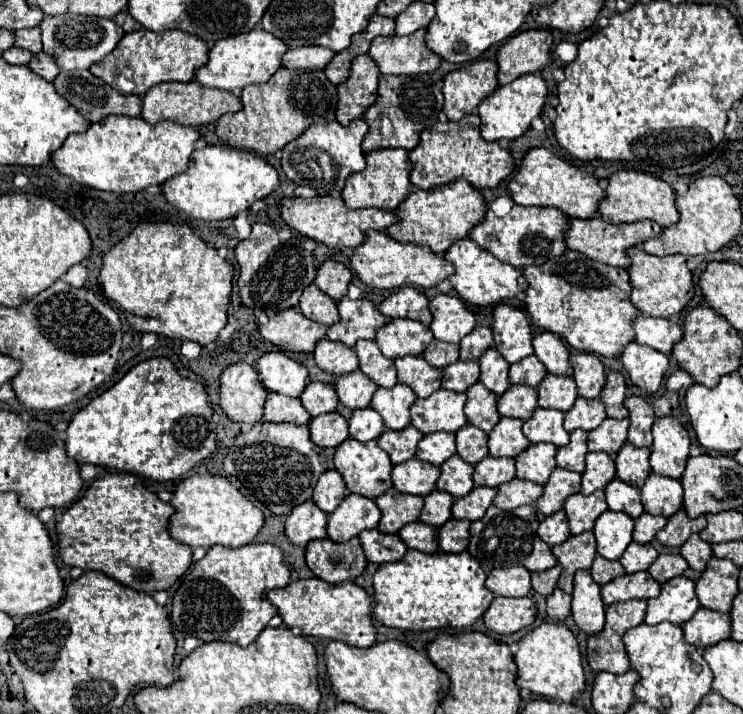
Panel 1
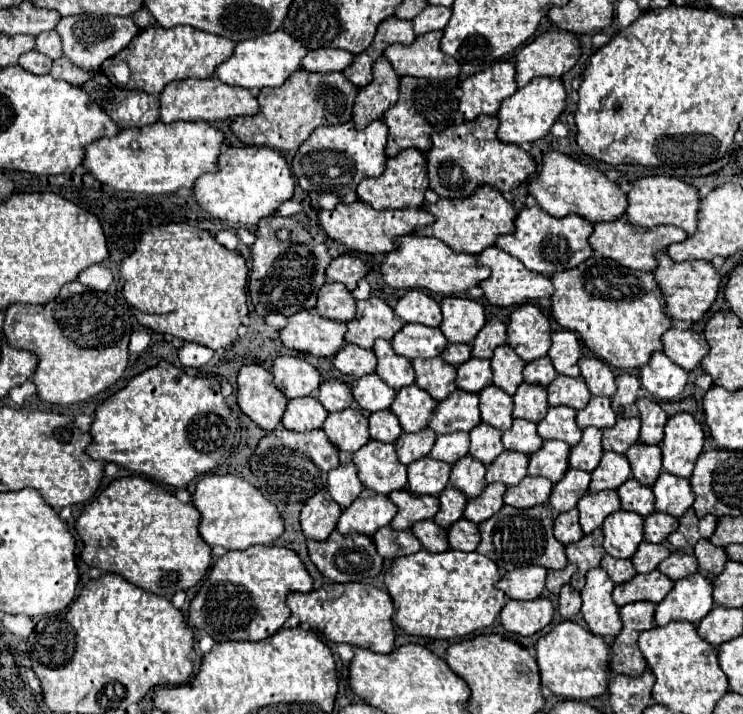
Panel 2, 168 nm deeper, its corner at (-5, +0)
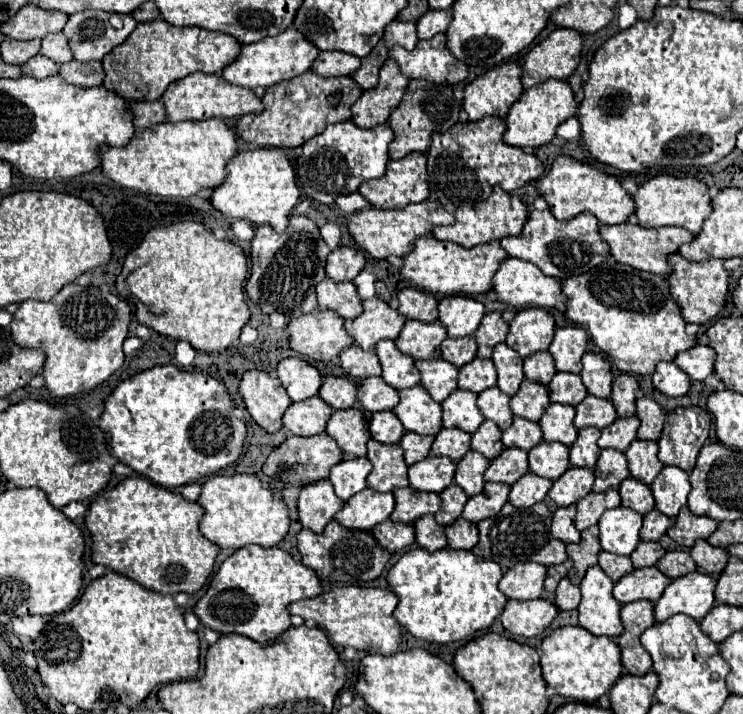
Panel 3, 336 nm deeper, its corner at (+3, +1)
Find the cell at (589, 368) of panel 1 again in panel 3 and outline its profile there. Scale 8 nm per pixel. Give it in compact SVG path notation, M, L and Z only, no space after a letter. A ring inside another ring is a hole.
M588 352L582 356L582 382L588 390L588 394L594 394L598 398L610 396L610 384L612 384L612 366L610 362L596 352Z

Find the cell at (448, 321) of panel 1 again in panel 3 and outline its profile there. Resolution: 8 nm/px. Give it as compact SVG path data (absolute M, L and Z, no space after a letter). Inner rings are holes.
M446 296L438 304L438 312L440 312L438 322L444 324L448 336L462 338L476 332L484 316L484 306L474 298Z

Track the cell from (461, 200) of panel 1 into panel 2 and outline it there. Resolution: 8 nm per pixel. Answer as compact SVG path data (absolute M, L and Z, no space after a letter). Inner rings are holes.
M482 185L480 191L476 191L468 199L440 199L436 205L426 205L426 209L436 217L434 225L426 225L416 229L418 235L432 235L440 241L444 241L454 251L464 251L472 255L480 255L486 247L492 247L500 235L508 235L514 231L514 219L518 211L514 209L512 201L504 199L500 191L494 187Z

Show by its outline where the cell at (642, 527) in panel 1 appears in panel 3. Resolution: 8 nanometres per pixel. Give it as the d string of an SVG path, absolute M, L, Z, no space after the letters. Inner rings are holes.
M652 510L648 514L644 514L644 524L640 530L640 538L642 540L658 540L660 536L666 534L666 530L672 526L672 518L664 516L658 510Z

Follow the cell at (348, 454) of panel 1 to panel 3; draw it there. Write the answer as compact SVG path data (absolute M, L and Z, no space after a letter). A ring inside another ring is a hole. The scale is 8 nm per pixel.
M376 440L368 442L368 460L372 462L372 472L368 474L368 486L380 492L408 486L406 462L402 448L398 444L380 444Z

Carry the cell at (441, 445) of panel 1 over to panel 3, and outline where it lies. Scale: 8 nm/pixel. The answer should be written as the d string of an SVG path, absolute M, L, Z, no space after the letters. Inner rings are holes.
M442 428L434 436L432 454L448 456L450 460L458 462L470 450L470 434L456 430L456 428Z

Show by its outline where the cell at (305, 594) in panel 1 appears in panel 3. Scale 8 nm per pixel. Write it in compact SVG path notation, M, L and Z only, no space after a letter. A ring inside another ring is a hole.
M336 586L330 592L322 592L316 598L298 600L288 606L290 614L298 614L304 620L316 622L328 638L338 646L352 646L368 654L394 654L400 646L400 624L392 618L398 604L392 590L366 588L366 586Z

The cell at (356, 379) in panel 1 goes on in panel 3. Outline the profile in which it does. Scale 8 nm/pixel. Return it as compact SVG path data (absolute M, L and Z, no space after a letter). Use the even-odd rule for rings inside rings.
M380 376L364 378L358 384L358 402L366 412L382 412L392 410L398 404L398 392L388 386Z

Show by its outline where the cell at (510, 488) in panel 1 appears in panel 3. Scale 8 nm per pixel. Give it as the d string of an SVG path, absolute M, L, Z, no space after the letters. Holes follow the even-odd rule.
M526 472L526 476L522 476L518 482L512 484L510 494L508 494L508 502L514 504L516 508L534 506L536 502L544 500L550 486L552 486L552 480L540 478L532 472Z

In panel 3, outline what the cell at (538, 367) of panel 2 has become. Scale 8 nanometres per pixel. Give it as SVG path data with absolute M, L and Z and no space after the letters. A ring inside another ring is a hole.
M538 352L524 360L524 376L532 382L540 382L546 386L546 384L550 384L554 374L556 374L554 360L548 352Z

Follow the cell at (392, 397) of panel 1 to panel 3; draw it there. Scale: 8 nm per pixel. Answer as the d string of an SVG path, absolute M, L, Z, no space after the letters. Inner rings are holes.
M422 386L406 388L398 394L400 402L394 408L394 414L402 422L404 430L434 436L442 428L442 408Z

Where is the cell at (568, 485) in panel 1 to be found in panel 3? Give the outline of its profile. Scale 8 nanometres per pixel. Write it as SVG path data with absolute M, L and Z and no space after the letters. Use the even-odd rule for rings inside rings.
M568 468L550 488L548 496L558 504L558 506L570 506L584 498L594 484L594 472L588 468Z

